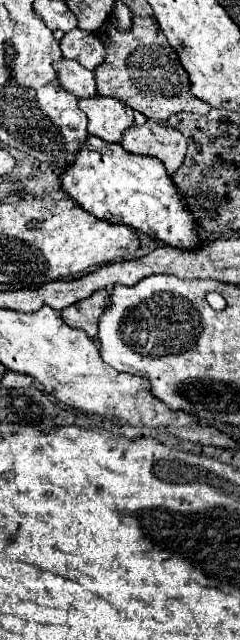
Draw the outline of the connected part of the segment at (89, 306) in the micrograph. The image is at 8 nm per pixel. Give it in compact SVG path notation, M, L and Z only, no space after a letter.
M108 291L94 293L92 297L80 301L80 305L70 305L68 309L64 309L62 311L64 321L70 327L86 331L86 335L92 341L96 341L96 337L98 337L98 321L100 321L100 315L104 313L104 309L110 305L108 301L110 301Z

